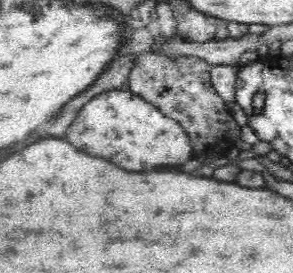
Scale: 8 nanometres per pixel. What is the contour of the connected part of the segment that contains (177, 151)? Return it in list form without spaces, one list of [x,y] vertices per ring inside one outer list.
[[[122,88],[102,92],[88,101],[66,131],[66,141],[88,155],[110,159],[120,169],[138,173],[160,165],[183,165],[193,157],[192,142],[177,121]]]

